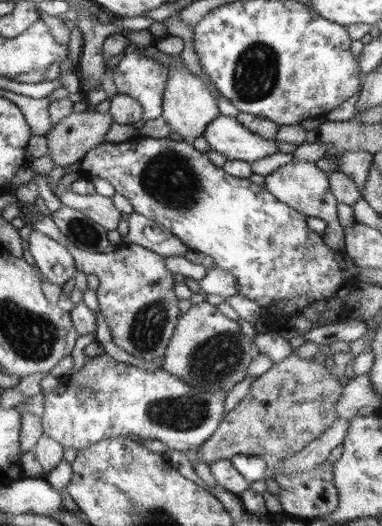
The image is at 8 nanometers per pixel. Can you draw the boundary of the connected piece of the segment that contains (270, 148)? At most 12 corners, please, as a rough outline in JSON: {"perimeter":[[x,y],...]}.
{"perimeter":[[219,114],[203,132],[210,148],[254,162],[278,152],[278,142]]}

